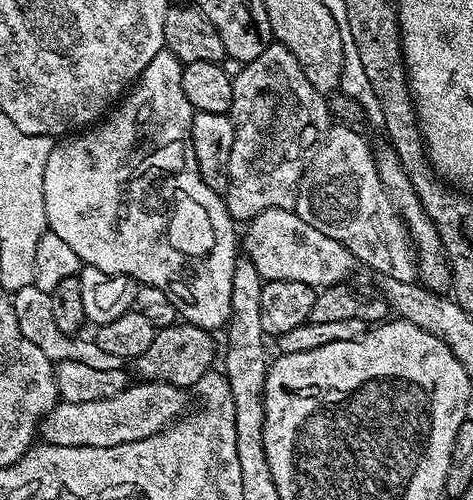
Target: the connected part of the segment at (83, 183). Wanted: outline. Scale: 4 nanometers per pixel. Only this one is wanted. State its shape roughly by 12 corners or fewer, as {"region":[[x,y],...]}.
{"region":[[158,51],[53,144],[49,230],[98,271],[230,319],[238,229]]}

